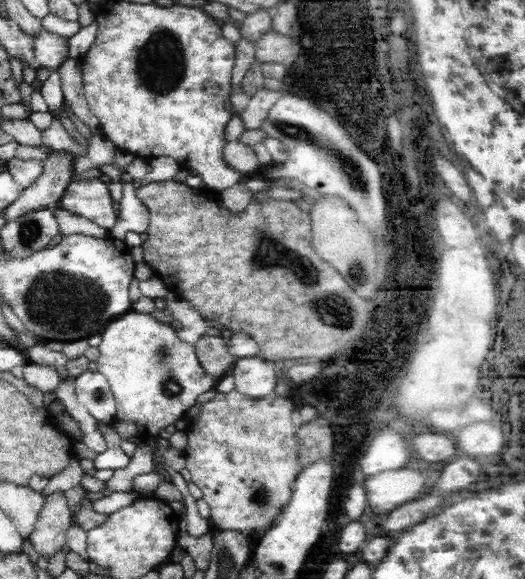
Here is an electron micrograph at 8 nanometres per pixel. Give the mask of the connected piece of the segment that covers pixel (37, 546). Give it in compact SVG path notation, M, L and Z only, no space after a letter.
M62 492L46 496L46 503L40 513L29 538L34 549L34 557L54 557L66 545L66 535L70 529L71 512Z

